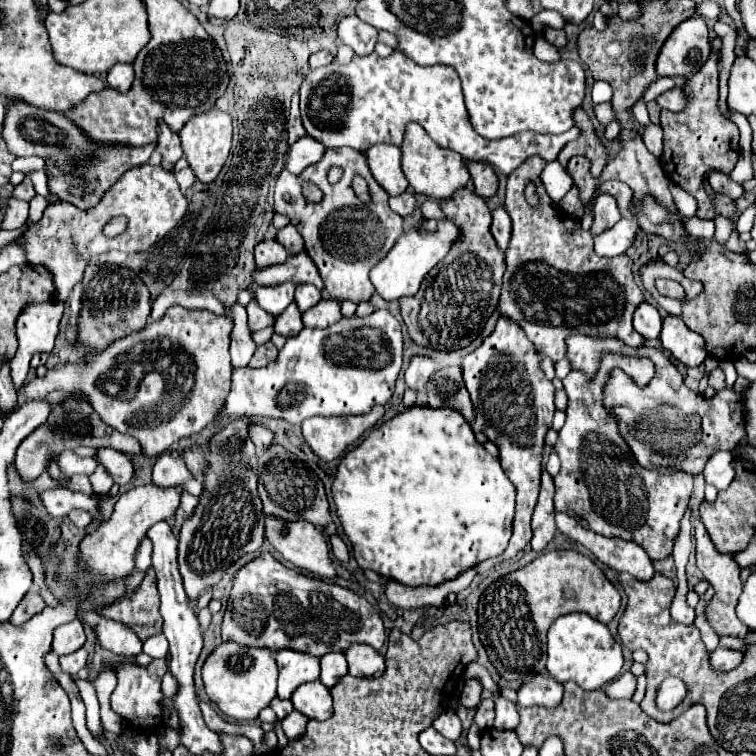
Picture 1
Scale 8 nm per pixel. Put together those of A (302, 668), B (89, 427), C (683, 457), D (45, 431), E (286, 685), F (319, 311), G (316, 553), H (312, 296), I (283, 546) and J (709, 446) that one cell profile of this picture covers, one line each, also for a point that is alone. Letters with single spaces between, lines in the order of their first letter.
A E
B D
C J
F
G I
H

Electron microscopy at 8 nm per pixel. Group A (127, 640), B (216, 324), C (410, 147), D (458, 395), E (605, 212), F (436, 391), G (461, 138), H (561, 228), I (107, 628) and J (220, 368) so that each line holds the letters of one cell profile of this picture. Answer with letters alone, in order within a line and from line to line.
A I
B J
C
D F
E
G
H

